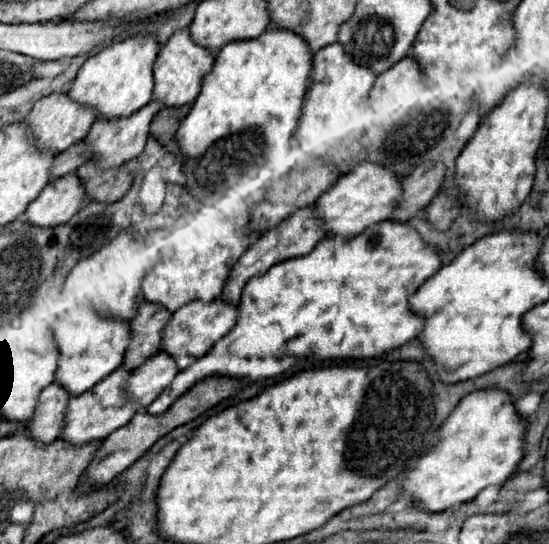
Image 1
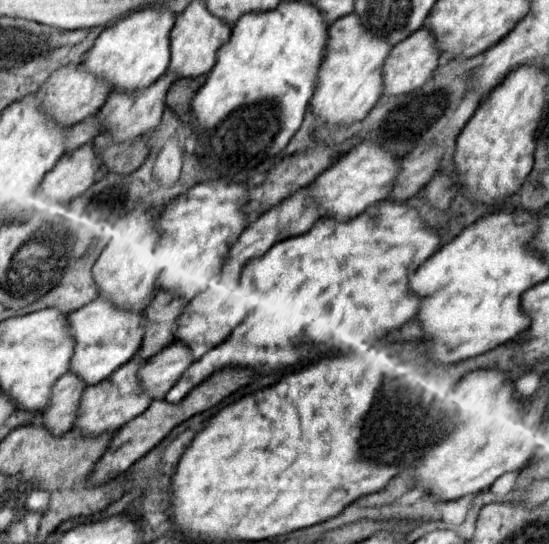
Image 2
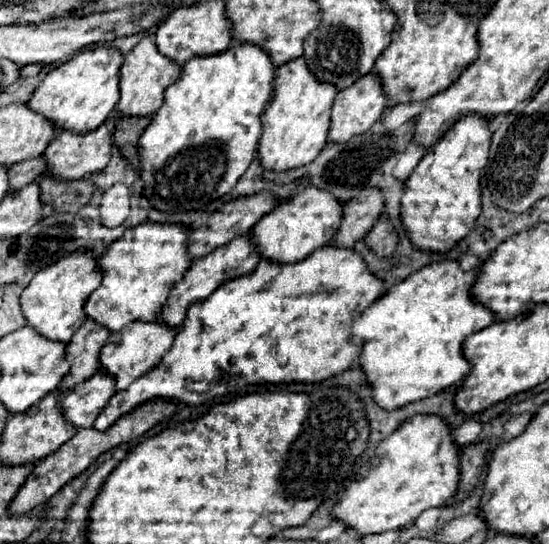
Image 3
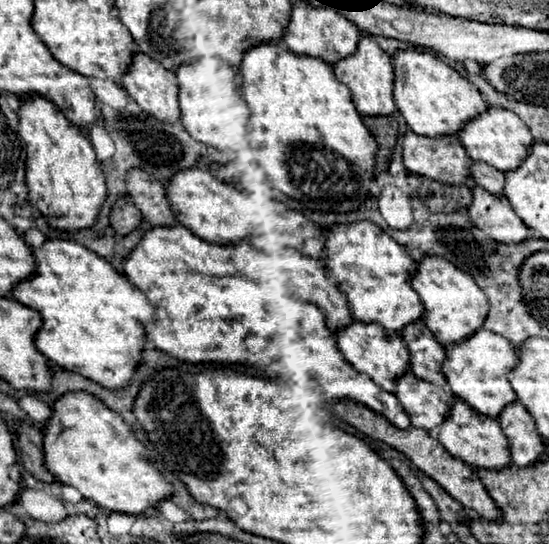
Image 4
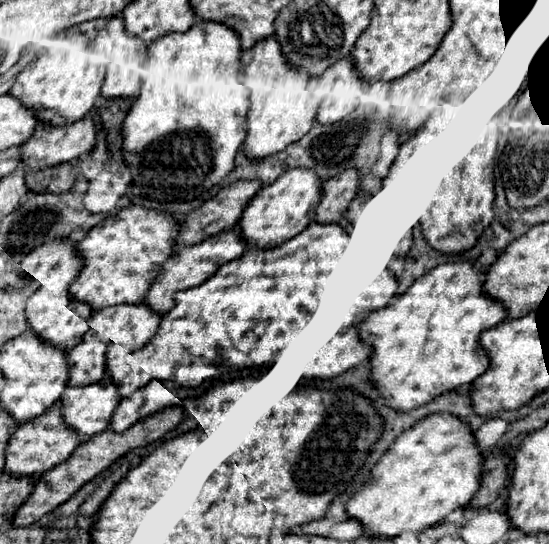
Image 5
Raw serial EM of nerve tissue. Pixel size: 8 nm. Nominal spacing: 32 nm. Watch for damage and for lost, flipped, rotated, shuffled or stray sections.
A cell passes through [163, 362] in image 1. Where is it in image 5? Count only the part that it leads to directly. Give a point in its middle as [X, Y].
[88, 411]

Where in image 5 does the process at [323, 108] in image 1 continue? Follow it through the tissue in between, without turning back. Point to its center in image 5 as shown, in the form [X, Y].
[283, 103]

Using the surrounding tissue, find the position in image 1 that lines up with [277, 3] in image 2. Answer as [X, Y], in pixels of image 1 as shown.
[260, 33]

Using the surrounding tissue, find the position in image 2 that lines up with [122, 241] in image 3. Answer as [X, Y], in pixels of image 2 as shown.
[174, 204]

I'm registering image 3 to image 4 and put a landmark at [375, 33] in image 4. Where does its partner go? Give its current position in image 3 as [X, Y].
[137, 35]

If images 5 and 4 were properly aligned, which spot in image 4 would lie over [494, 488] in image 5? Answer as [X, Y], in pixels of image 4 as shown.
[36, 466]

